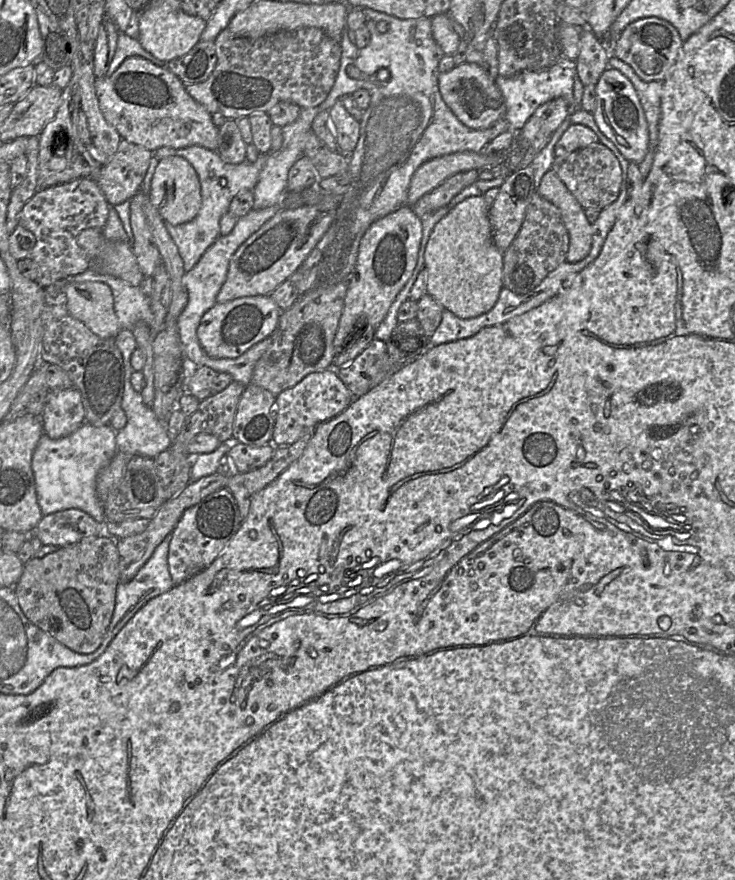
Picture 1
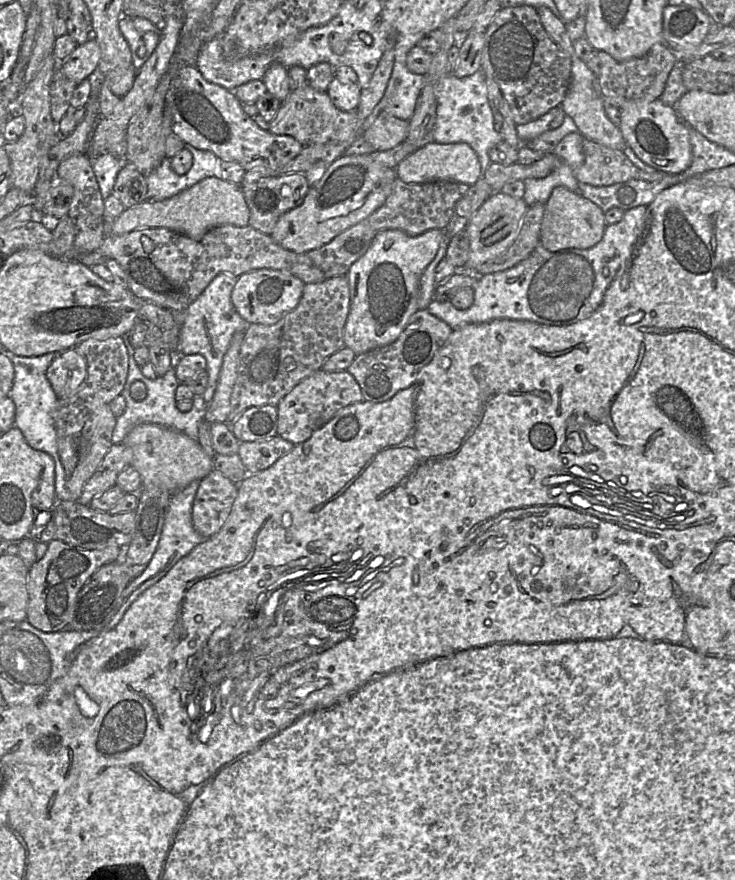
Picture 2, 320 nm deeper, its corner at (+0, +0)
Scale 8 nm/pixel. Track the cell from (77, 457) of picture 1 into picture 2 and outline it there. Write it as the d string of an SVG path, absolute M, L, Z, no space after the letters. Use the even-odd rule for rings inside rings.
M49 352L40 356L19 356L8 353L14 365L14 382L8 396L13 399L16 407L15 426L24 435L27 443L34 449L51 455L55 461L55 495L58 501L69 501L70 493L66 487L65 470L58 453L57 432L54 420L54 410L58 397L46 376L46 371L58 355Z

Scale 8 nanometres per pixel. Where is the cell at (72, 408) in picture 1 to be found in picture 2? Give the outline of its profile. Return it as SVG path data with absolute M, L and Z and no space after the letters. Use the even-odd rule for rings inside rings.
M75 347L66 349L62 352L53 352L53 353L58 353L58 355L54 358L54 360L51 362L49 365L47 371L46 371L46 376L53 388L53 391L55 392L56 396L59 399L65 399L73 394L75 394L79 388L83 385L85 382L85 379L87 377L87 362L84 356L82 356Z

